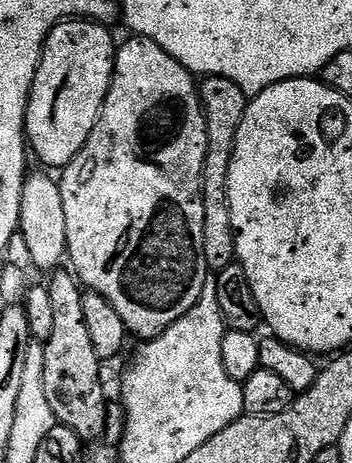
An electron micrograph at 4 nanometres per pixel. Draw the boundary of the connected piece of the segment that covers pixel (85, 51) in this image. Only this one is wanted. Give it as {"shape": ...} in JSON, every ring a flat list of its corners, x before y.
{"shape":[[70,18,61,21,51,30,45,43,45,49,39,62,39,70,35,74,35,82,31,86,29,105,25,115,25,135,28,147,46,164,44,167,63,170,78,156,91,138,91,130,95,130,97,119,101,116,101,108,109,93,113,81,113,59,117,56,118,45,113,44,113,36,108,27,88,18]]}

